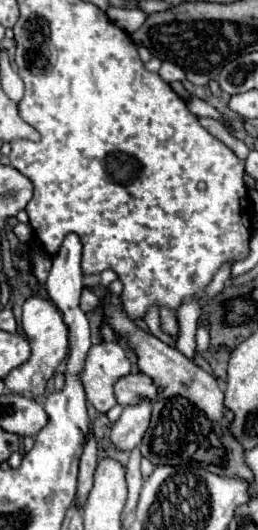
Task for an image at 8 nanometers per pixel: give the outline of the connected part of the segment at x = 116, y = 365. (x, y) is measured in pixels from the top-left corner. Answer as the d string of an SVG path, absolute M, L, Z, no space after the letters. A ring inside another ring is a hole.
M98 343L88 351L82 383L88 401L100 411L108 413L116 405L114 383L130 373L130 359L118 343Z

